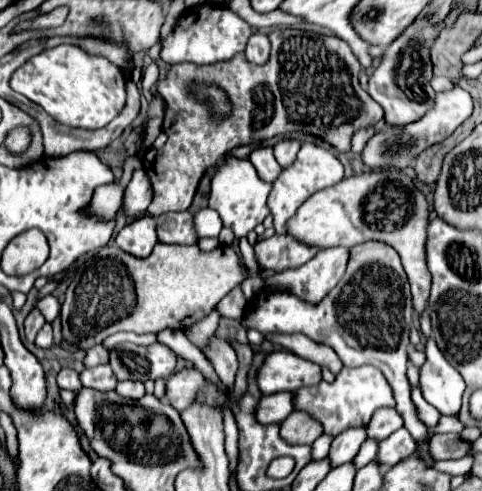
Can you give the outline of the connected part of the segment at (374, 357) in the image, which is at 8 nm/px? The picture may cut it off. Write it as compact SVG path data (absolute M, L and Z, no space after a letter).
M369 240L349 248L349 264L343 278L319 304L299 302L299 298L293 294L265 288L259 292L259 298L251 302L251 312L241 322L245 328L255 328L261 334L305 334L319 344L331 346L345 366L371 364L379 368L393 388L397 412L401 414L405 428L413 438L417 438L419 444L423 444L427 440L427 426L423 426L415 414L415 406L411 402L411 386L405 374L411 316L411 292L399 254L385 242Z

